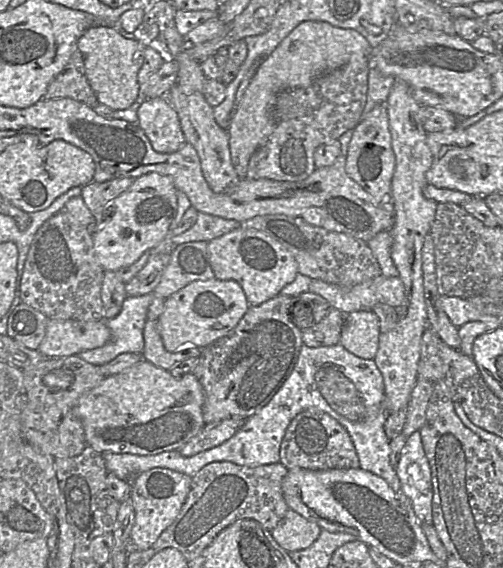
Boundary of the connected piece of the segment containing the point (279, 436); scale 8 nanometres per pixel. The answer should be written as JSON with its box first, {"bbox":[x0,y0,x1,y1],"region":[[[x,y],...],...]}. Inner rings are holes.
{"bbox":[101,344,400,492],"region":[[[341,344],[323,347],[302,345],[297,362],[278,392],[258,412],[246,419],[239,430],[224,443],[185,457],[179,451],[155,455],[101,453],[108,472],[121,480],[131,480],[154,468],[168,468],[191,478],[204,466],[219,461],[239,466],[258,467],[279,463],[279,449],[291,420],[307,409],[317,409],[336,419],[349,433],[359,459],[359,468],[382,479],[397,492],[400,481],[389,461],[389,439],[384,431],[386,420],[383,376],[374,359],[362,359]]]}

